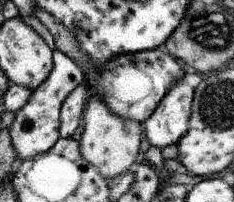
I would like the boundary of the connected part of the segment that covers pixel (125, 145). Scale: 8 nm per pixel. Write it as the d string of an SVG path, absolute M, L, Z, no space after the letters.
M92 91L93 98L87 101L85 112L83 111L83 134L79 140L79 150L84 160L94 166L97 172L110 181L111 178L119 178L119 174L134 169L141 160L141 136L144 129L139 122L128 121L127 118L119 118L111 114L107 104L98 96L98 92Z

